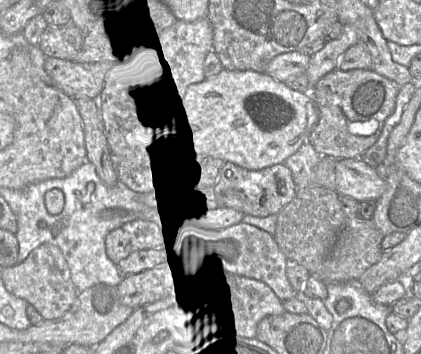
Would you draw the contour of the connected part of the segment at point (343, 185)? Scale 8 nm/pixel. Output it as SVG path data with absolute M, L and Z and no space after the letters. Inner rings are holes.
M359 158L337 159L335 173L335 191L358 202L377 201L386 189L386 182L376 169Z

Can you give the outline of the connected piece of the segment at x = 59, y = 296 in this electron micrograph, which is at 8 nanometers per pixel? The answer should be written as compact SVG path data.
M42 244L25 261L3 268L2 278L7 291L32 304L45 320L62 317L71 309L78 294L66 258L61 249L53 244Z

